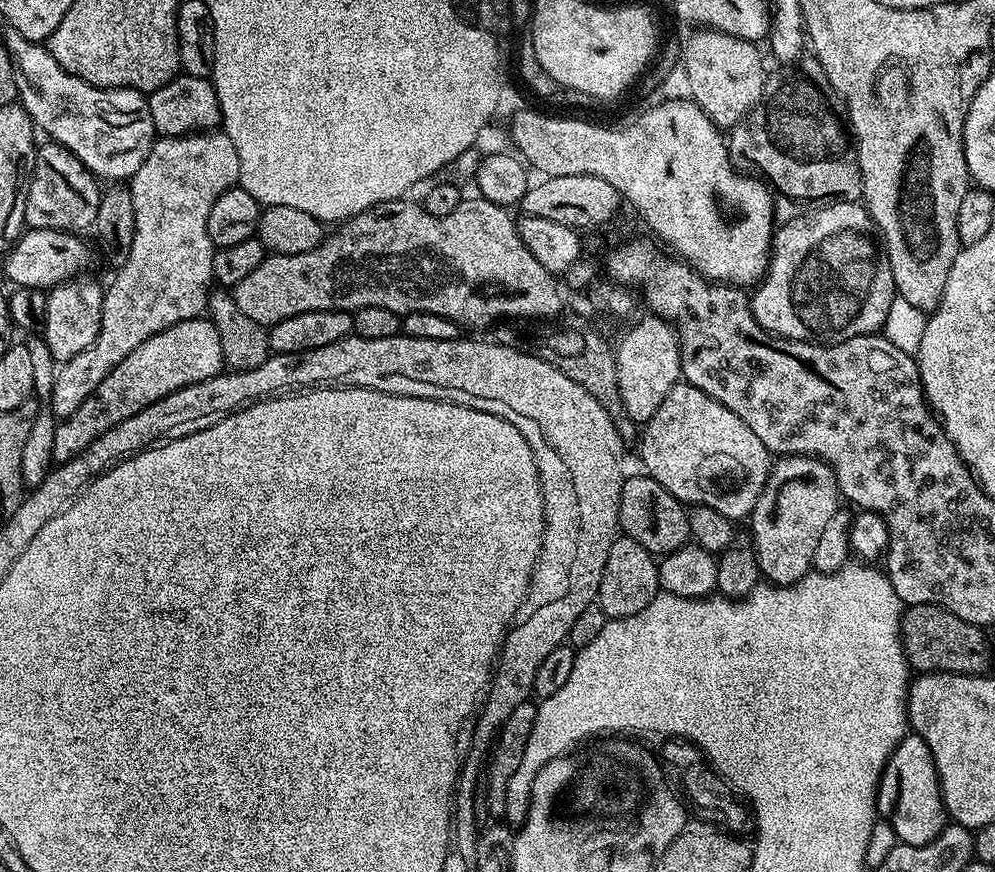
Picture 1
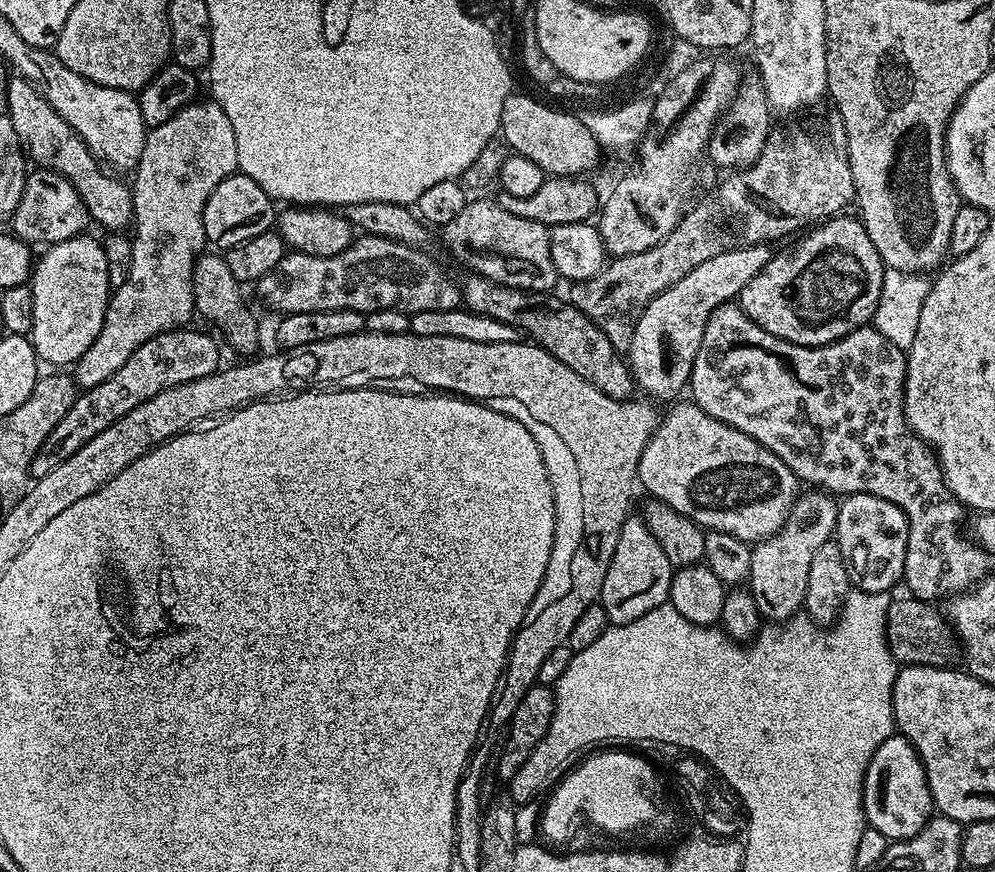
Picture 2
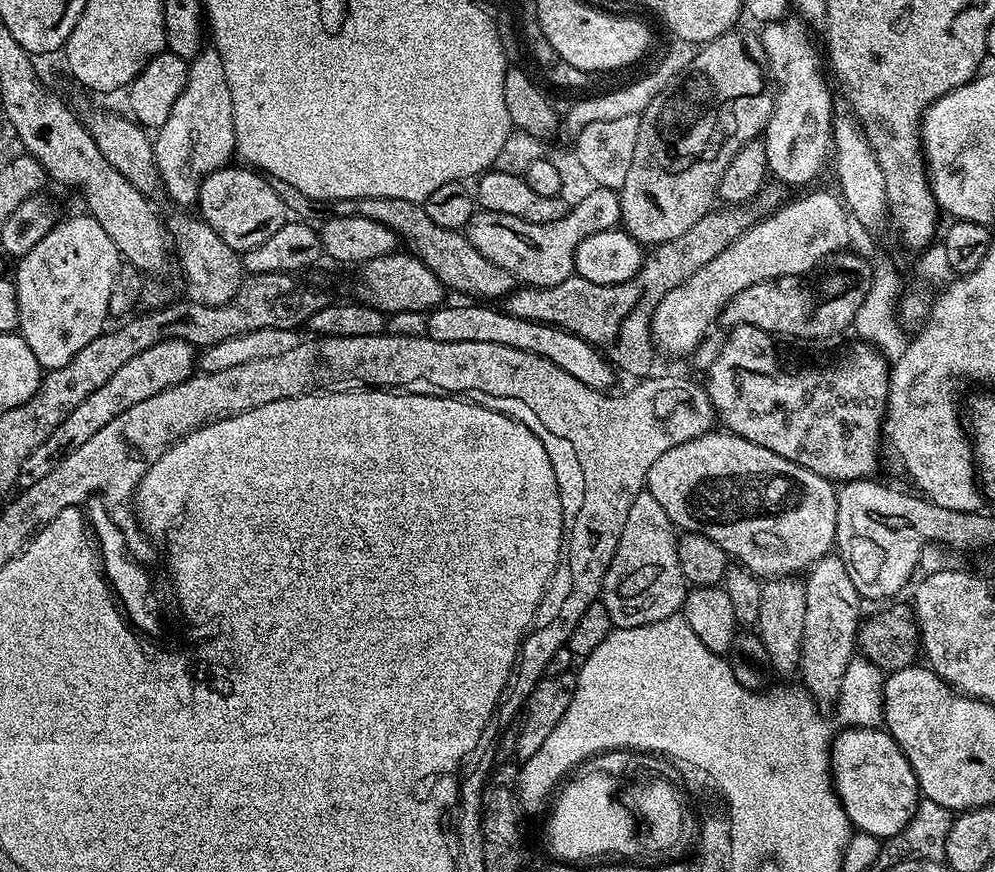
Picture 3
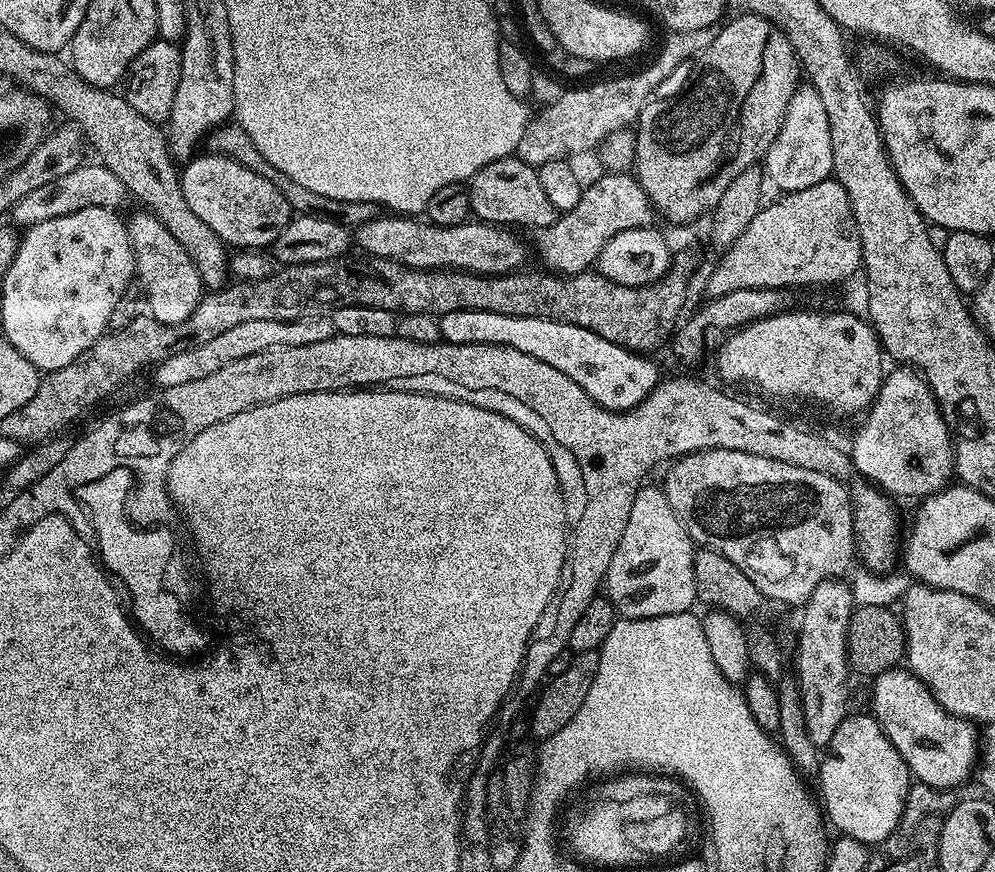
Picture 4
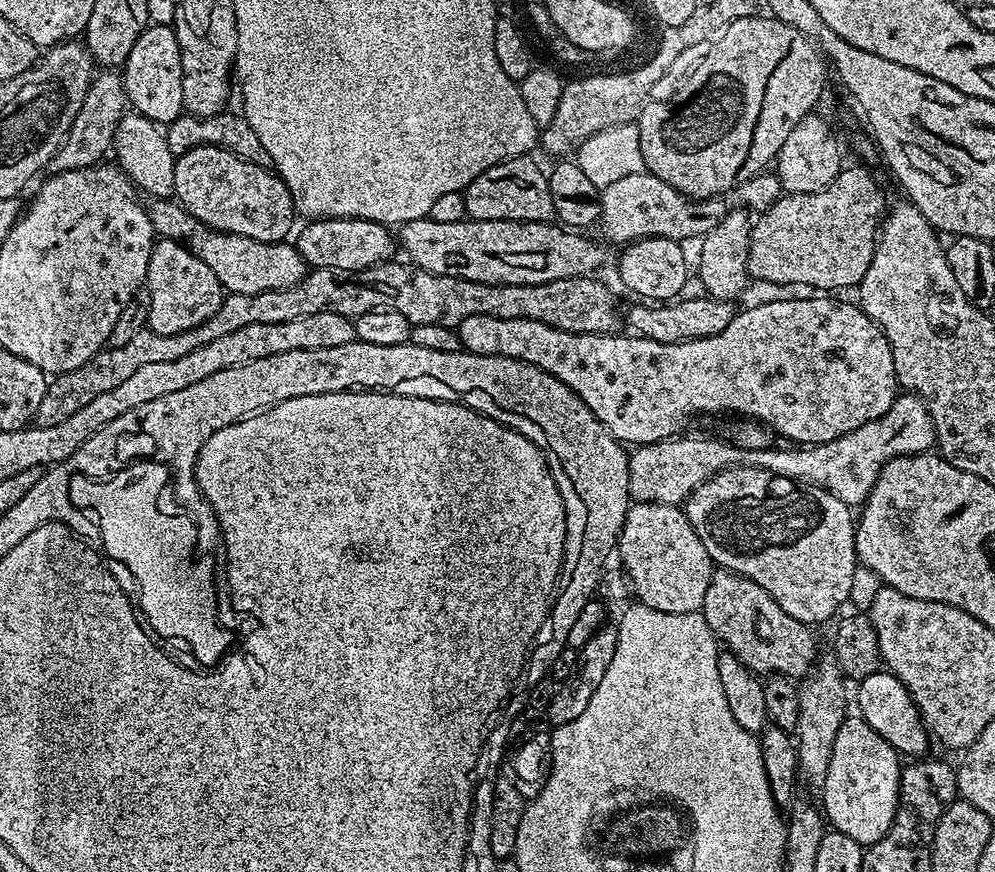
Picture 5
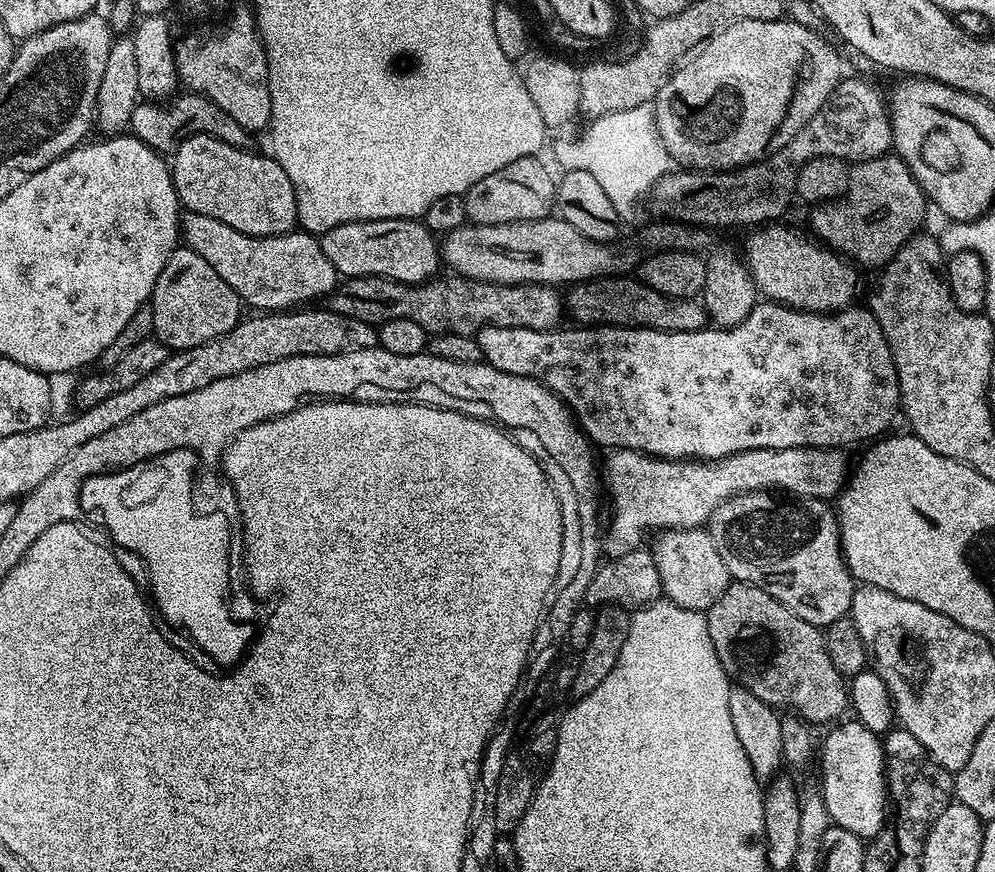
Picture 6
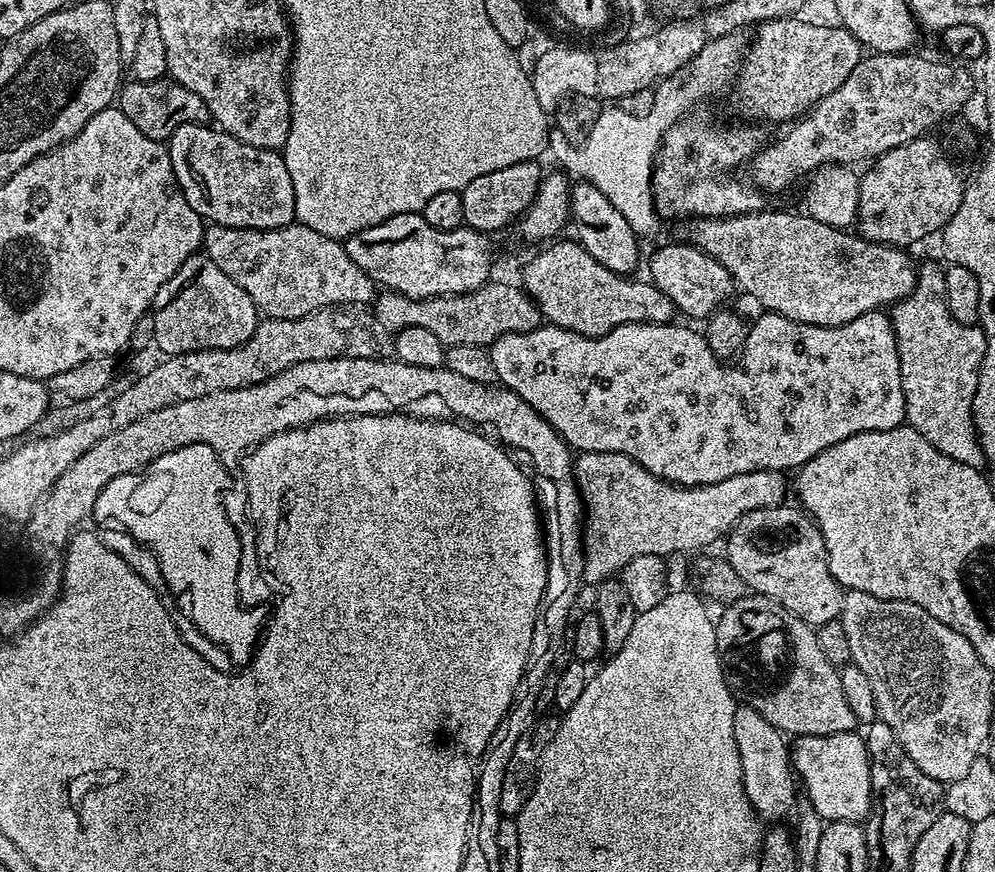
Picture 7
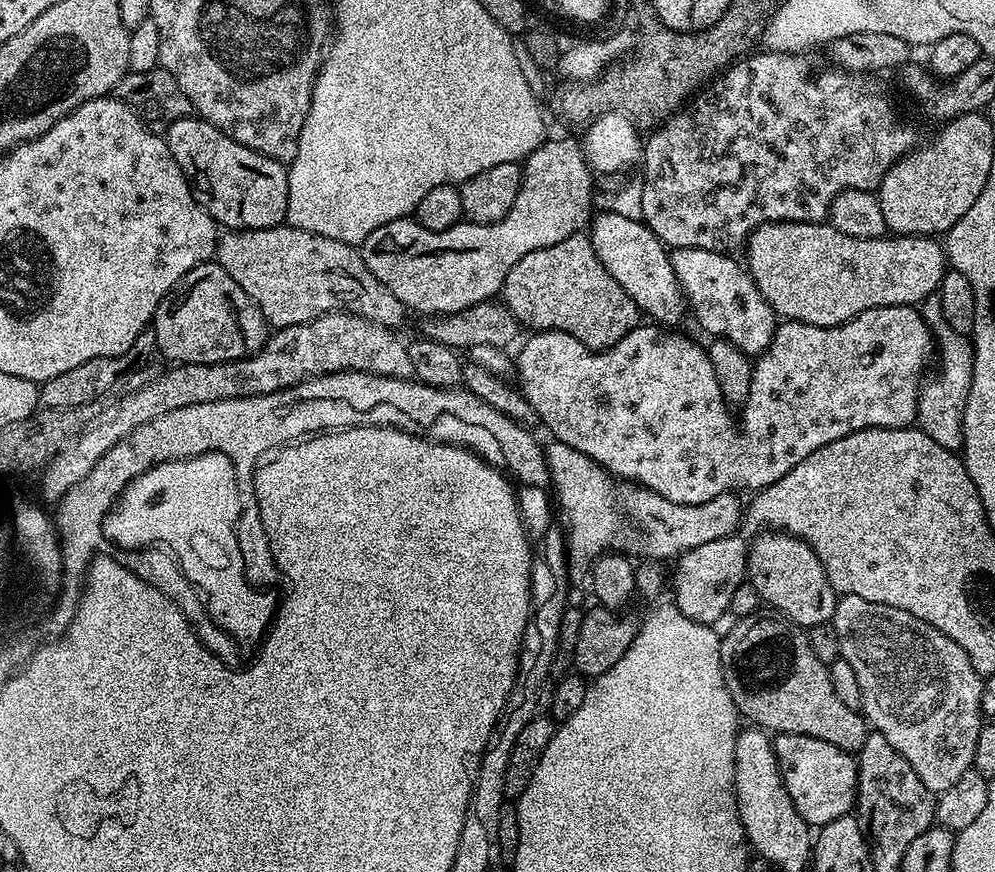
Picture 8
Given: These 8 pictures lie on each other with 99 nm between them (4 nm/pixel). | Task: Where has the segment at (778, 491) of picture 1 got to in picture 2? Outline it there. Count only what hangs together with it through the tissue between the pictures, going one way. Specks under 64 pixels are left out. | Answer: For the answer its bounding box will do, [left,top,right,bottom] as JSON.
[747,490,837,622]

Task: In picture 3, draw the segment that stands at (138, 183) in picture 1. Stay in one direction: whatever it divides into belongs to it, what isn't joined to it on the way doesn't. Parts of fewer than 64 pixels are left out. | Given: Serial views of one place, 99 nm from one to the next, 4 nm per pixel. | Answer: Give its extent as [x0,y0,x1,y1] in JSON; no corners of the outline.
[152,47,237,206]

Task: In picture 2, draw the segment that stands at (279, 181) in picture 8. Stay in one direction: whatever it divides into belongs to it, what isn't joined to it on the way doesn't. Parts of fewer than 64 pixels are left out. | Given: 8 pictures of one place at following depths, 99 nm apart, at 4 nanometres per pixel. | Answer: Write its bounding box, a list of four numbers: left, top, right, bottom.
[204,174,278,250]

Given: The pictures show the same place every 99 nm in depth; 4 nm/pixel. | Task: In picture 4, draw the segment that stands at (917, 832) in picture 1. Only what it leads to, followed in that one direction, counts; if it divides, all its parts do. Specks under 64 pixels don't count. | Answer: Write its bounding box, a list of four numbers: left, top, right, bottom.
[818,714,910,846]

